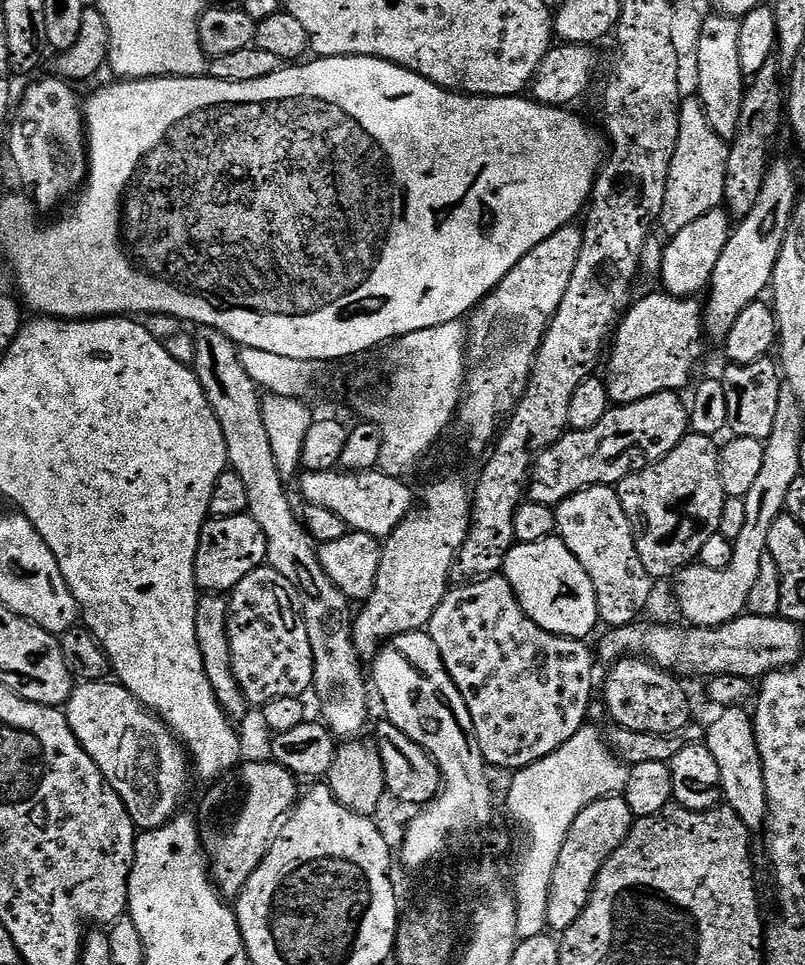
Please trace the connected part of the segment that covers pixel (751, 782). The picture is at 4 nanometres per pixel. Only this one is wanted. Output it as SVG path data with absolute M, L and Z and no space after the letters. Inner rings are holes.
M740 706L723 709L720 717L712 725L707 725L706 743L710 754L714 754L714 762L718 762L723 803L732 808L750 830L760 830L768 815L764 771L756 745L756 731L752 729L752 717L744 711Z

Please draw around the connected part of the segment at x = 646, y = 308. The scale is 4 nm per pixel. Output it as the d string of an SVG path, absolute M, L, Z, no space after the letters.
M656 290L649 296L642 297L635 304L636 301L623 313L622 319L615 329L614 339L611 341L610 351L606 356L608 373L603 373L602 376L609 401L616 406L638 402L642 398L650 398L654 394L679 393L680 388L686 387L685 389L687 389L689 387L688 379L691 378L692 371L696 368L696 359L700 356L700 336L702 340L705 335L704 309L699 299L669 296L663 291Z

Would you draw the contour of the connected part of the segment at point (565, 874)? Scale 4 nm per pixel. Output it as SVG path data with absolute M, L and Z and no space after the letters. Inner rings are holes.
M623 795L607 796L601 800L590 802L578 818L574 818L574 826L566 834L566 842L562 842L562 850L558 854L558 866L554 866L554 874L550 878L550 898L546 906L548 928L553 933L562 934L572 926L586 908L586 902L592 893L594 882L602 870L602 866L622 846L622 842L630 834L634 817L630 806Z

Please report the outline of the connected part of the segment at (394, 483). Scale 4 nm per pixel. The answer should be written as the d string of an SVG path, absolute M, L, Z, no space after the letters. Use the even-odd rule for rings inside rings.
M379 470L304 472L299 480L300 492L307 503L322 506L330 510L330 514L338 514L338 518L342 518L342 522L346 522L351 531L377 538L387 538L414 507L414 492L412 496L411 490L404 485L405 481L398 476L387 476Z

